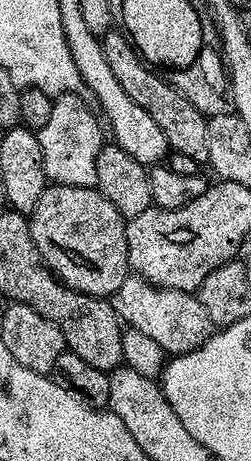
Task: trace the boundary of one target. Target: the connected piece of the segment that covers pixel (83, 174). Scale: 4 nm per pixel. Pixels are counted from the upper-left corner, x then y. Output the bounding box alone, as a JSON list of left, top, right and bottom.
[38,93,102,189]

